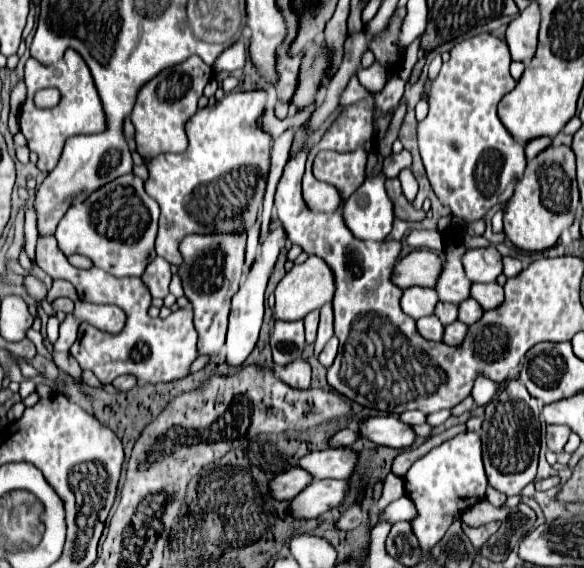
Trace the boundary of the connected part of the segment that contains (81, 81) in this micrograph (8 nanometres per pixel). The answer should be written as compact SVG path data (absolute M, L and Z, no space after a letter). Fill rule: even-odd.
M72 48L66 50L64 58L58 64L52 66L44 66L34 58L28 58L26 66L24 66L24 82L28 86L28 98L20 110L20 130L28 140L28 146L32 152L38 154L38 168L42 172L52 172L62 146L66 142L68 136L74 134L94 134L94 132L102 132L104 130L104 110L102 110L102 102L98 98L98 92L94 88L94 80L90 76L90 70L86 66L86 62L82 60L82 56L78 56L78 52L74 52ZM42 88L58 88L60 90L60 102L54 108L38 108L34 104L34 94Z

